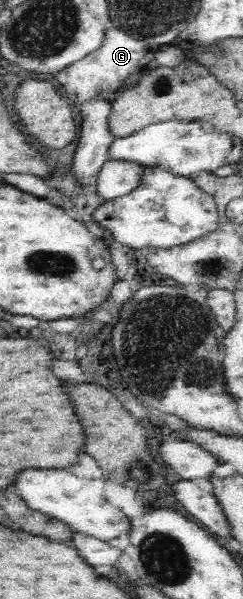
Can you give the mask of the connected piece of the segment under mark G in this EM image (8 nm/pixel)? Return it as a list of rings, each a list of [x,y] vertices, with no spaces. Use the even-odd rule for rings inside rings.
[[[111,27],[106,31],[104,43],[86,57],[70,63],[68,67],[54,73],[55,78],[64,87],[70,101],[83,102],[85,99],[101,96],[113,100],[121,91],[132,87],[141,73],[154,69],[158,62],[154,59],[157,47],[145,41],[134,39],[121,29]]]

